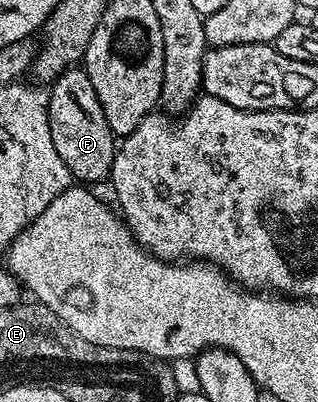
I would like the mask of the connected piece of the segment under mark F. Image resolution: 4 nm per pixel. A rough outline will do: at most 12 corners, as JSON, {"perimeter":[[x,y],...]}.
{"perimeter":[[86,68],[50,82],[49,131],[76,182],[106,182],[117,138]]}

